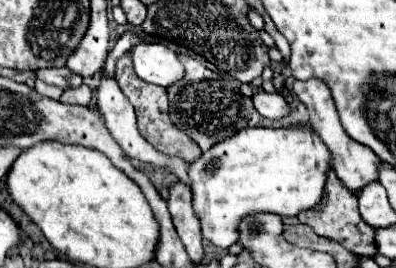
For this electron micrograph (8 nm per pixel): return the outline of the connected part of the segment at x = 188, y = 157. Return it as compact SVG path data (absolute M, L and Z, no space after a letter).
M130 53L122 55L118 61L116 61L116 71L114 71L114 79L118 81L122 93L128 97L130 103L134 103L134 109L136 109L136 117L138 117L138 129L142 133L142 137L152 145L156 147L160 153L164 155L180 155L184 161L192 163L194 159L198 159L202 155L202 149L198 147L198 143L194 143L184 131L180 131L168 117L168 93L164 87L156 87L156 85L150 85L150 83L144 83L136 73L134 73L134 67L132 67L132 59L130 59Z

